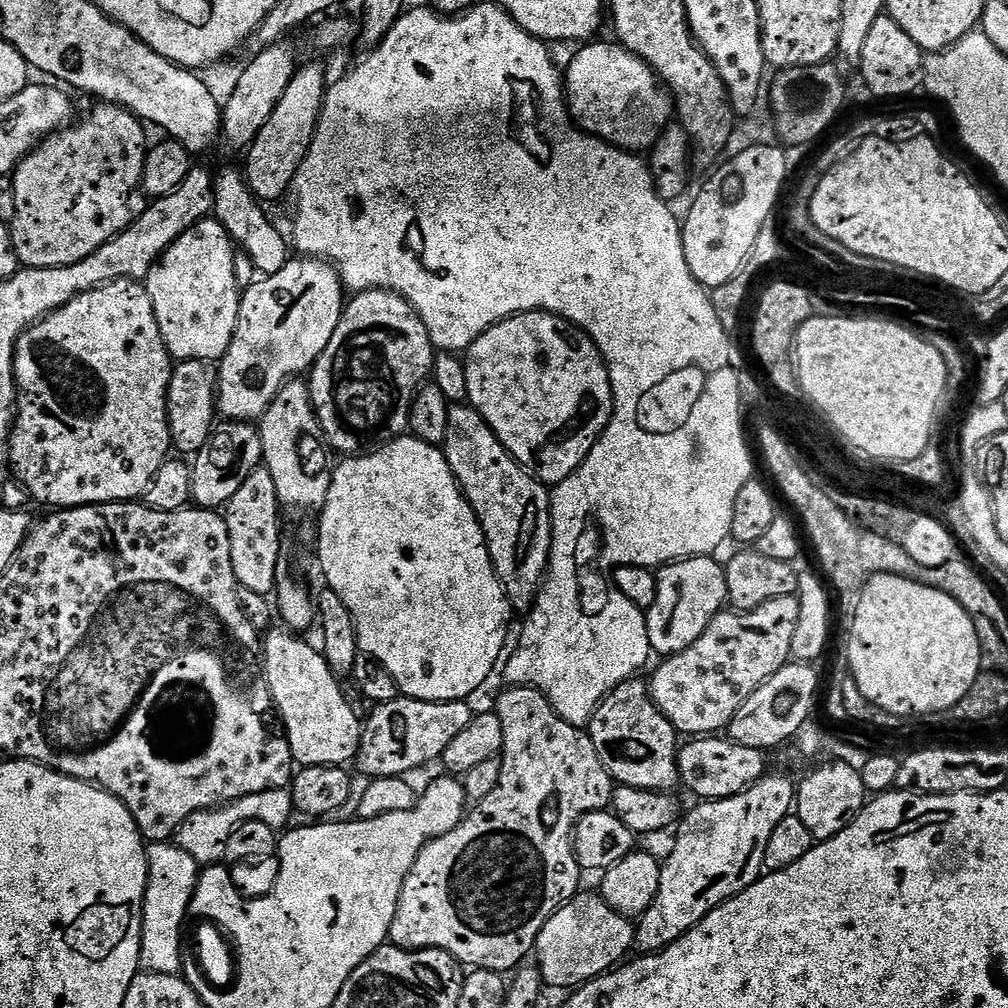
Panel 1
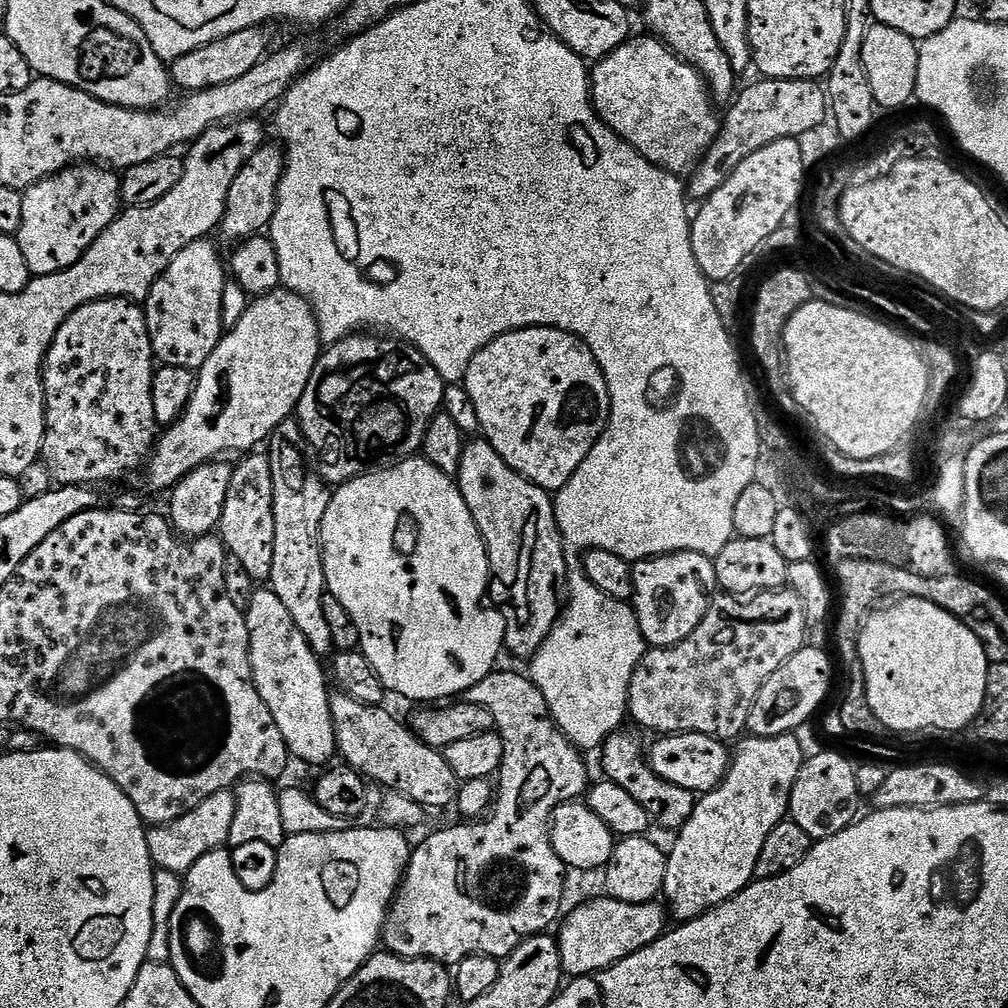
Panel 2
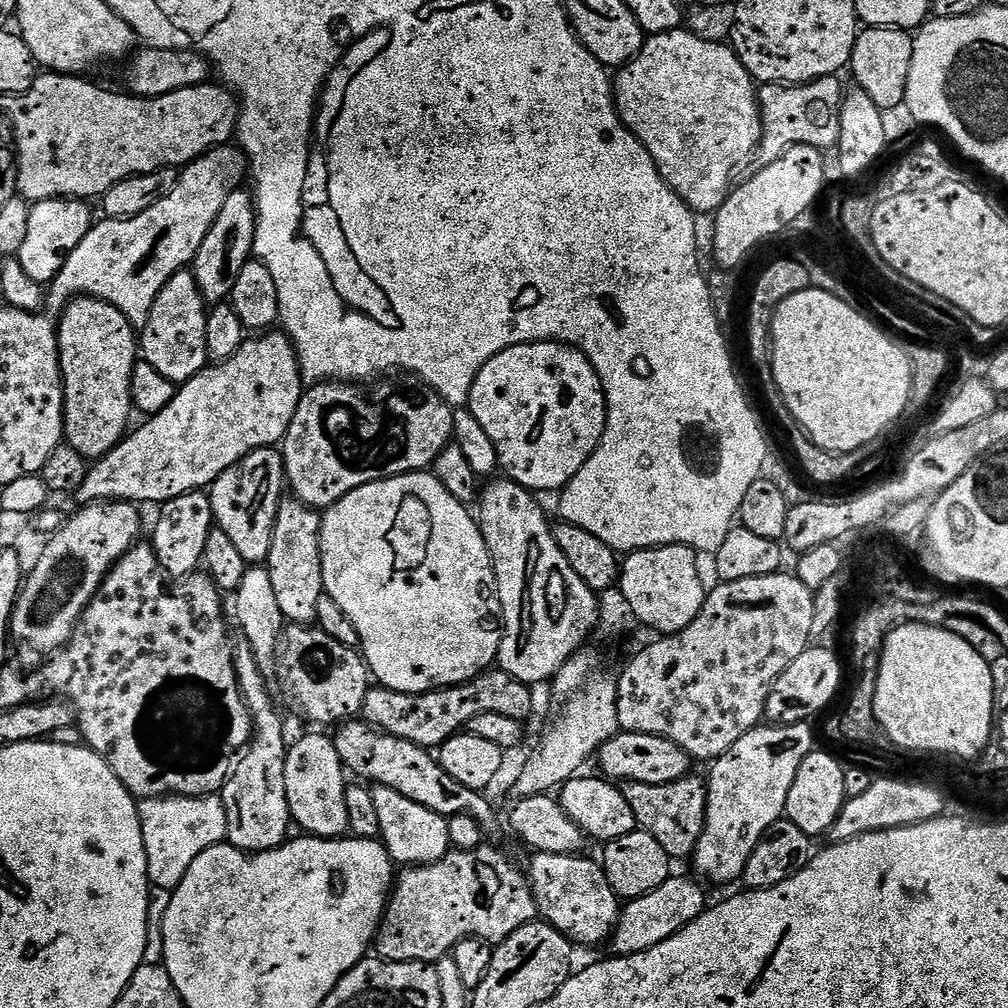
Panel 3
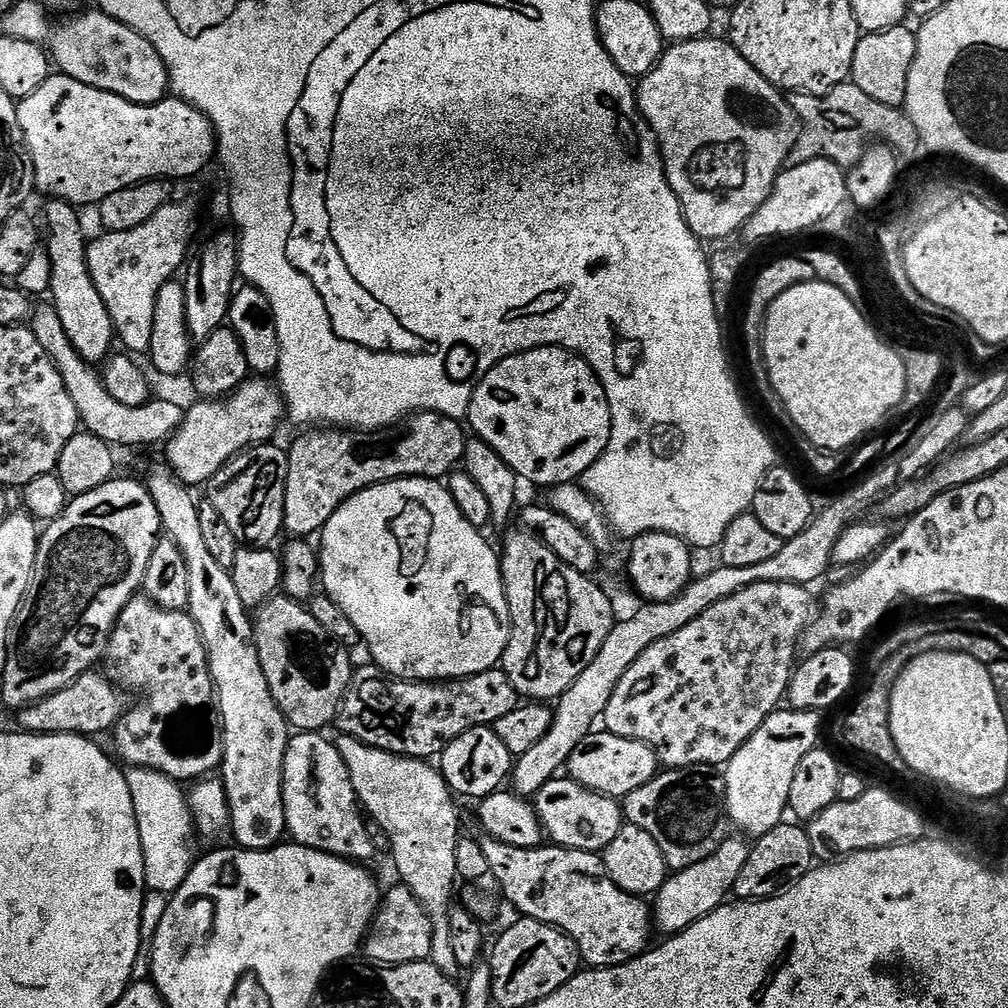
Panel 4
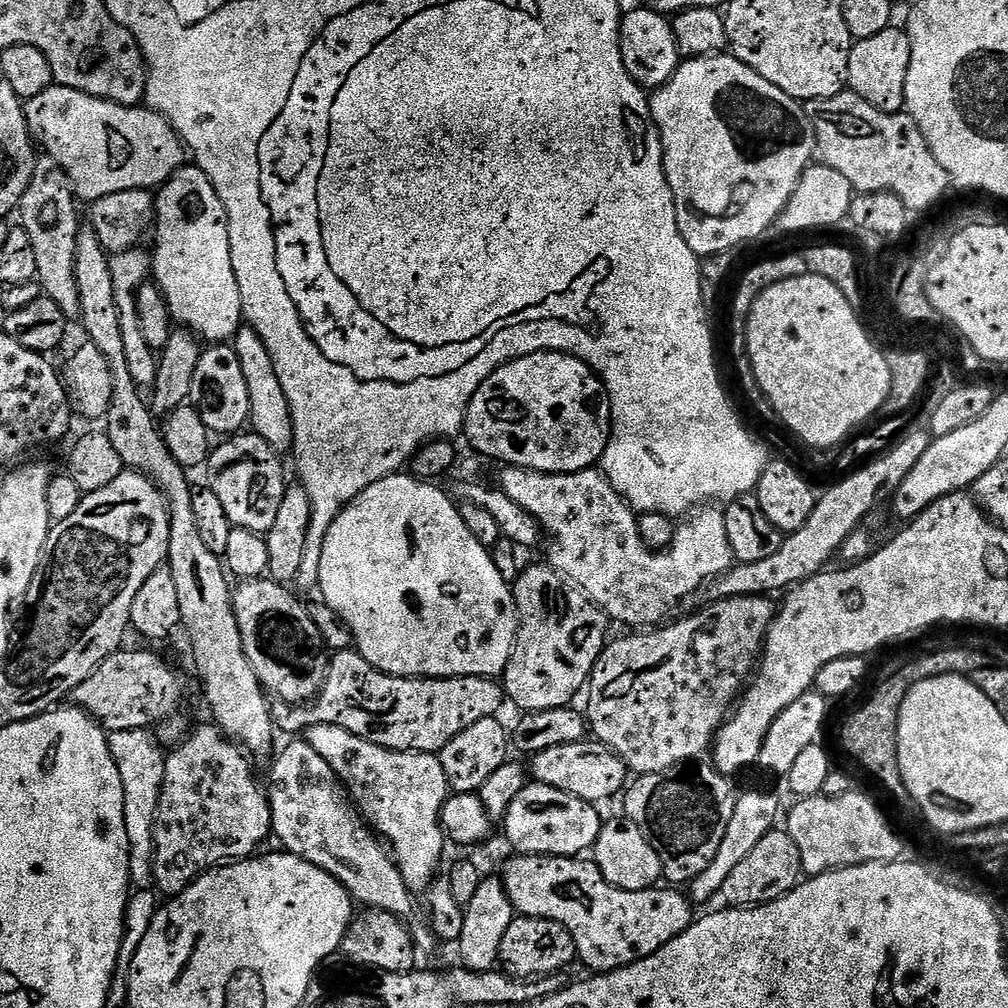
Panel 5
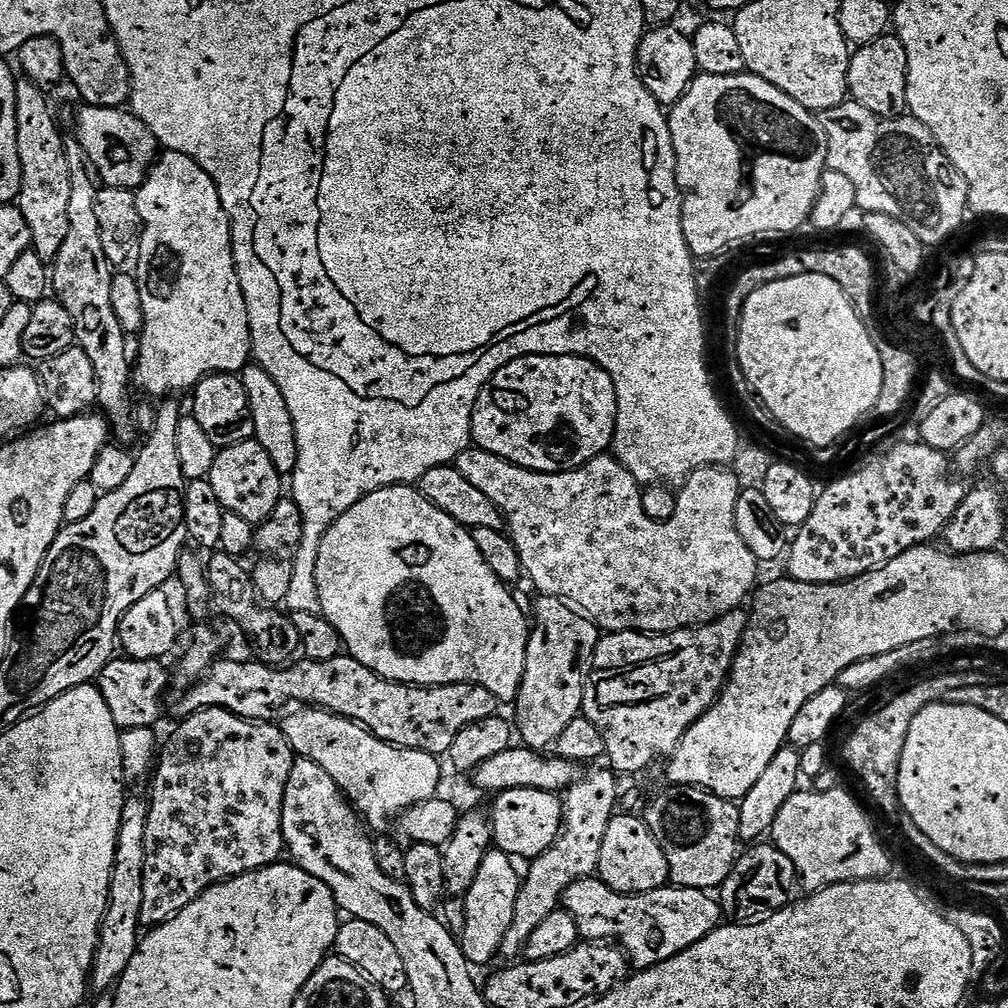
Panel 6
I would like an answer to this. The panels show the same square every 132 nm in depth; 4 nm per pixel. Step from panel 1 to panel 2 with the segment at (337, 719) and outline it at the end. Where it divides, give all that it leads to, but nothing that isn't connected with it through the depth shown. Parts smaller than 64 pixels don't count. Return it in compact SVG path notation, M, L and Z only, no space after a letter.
M264 586L253 591L250 606L246 609L252 651L252 681L256 684L262 702L270 706L278 730L286 742L289 753L308 764L327 765L331 756L337 755L334 718L330 710L330 680L321 657L310 650L310 642L302 638L302 630L294 626L290 610L274 594L271 587Z

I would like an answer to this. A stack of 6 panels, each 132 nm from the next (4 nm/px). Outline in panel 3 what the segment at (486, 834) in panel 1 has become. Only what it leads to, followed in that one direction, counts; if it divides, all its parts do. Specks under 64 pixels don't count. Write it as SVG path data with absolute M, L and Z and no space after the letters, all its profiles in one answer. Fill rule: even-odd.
M499 670L482 672L455 688L437 688L435 692L395 692L383 686L372 686L366 694L362 716L381 732L414 742L420 748L436 750L480 712L506 714L506 718L527 721L532 712L532 692L529 685ZM481 846L469 852L450 850L433 864L405 867L401 876L399 873L384 919L376 931L375 955L381 960L420 960L423 964L435 965L437 960L451 953L458 941L468 936L499 942L514 934L514 930L533 923L538 909L527 875L521 869L519 872L498 849L488 847Z

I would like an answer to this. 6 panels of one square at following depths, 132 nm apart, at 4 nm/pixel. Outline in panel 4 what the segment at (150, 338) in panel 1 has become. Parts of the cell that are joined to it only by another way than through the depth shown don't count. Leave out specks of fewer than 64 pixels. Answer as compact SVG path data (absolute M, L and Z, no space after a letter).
M49 199L47 203L44 208L44 220L48 223L46 251L52 259L50 303L55 308L58 318L62 318L66 338L74 342L74 350L80 355L80 359L85 362L103 361L113 351L112 340L114 344L118 333L112 327L108 303L105 302L102 294L98 294L94 286L94 278L90 278L84 224L76 213L79 212L77 205L54 199Z

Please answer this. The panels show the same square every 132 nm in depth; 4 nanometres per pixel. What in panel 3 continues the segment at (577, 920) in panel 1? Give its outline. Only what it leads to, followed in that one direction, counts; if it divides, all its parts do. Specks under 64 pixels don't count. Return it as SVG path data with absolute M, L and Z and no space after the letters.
M669 875L668 880L662 882L662 886L650 890L650 894L639 896L637 900L627 901L623 905L620 921L616 923L616 930L610 937L610 945L612 944L613 948L611 951L615 955L633 956L650 950L666 942L666 938L678 934L678 930L682 930L704 913L705 885L699 879L689 876Z

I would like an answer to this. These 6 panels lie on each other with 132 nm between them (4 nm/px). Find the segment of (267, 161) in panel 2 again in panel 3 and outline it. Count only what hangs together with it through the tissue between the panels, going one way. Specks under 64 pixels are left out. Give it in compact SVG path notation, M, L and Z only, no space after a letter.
M241 190L230 194L218 218L214 218L214 226L210 226L210 234L198 246L198 254L192 259L190 270L198 282L198 290L204 303L213 306L223 304L231 297L234 282L238 282L238 273L248 260L253 259L254 238L256 237L256 202L251 191Z

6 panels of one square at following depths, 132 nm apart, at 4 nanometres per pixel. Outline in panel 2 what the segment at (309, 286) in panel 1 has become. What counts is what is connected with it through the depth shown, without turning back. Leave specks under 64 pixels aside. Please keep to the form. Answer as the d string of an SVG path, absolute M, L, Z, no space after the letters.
M281 286L265 296L255 297L237 324L221 336L218 346L214 346L214 354L210 354L196 372L194 394L184 413L159 433L146 461L149 482L156 488L171 490L183 476L198 466L228 454L224 452L248 454L259 449L256 447L260 443L261 447L271 437L272 431L295 413L321 351L316 315L305 296Z

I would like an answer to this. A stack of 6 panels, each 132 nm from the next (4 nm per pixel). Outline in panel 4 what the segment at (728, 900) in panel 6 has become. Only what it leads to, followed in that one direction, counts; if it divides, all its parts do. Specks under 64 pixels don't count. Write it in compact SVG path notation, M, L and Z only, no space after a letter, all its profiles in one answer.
M785 822L774 826L774 830L759 837L749 847L746 866L742 866L738 882L734 882L732 887L735 899L768 900L777 892L783 892L789 884L801 880L807 872L812 871L813 867L814 857L807 831L796 822Z

